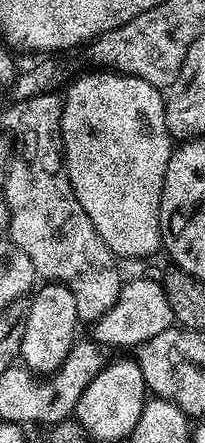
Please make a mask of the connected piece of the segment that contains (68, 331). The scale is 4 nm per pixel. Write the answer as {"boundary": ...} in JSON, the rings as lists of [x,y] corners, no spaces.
{"boundary":[[[51,281],[45,282],[43,286],[40,292],[35,292],[36,300],[28,311],[28,320],[22,323],[19,358],[23,366],[33,373],[51,373],[63,365],[72,344],[77,342],[76,327],[80,323],[78,305],[70,288]]]}

